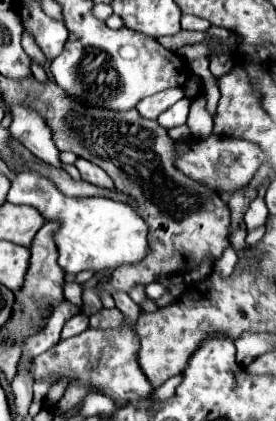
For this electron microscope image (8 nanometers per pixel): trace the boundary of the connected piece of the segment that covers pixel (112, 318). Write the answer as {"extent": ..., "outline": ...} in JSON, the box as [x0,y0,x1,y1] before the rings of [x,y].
{"extent":[91,308,123,328],"outline":[[[113,308],[113,310],[101,310],[99,314],[91,316],[91,328],[117,328],[123,322],[123,314]]]}

